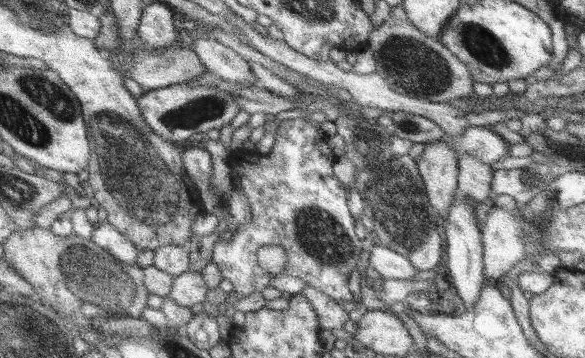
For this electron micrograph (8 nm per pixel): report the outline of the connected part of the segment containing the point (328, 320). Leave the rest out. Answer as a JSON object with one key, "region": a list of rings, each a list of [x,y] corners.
{"region":[[[306,286],[300,294],[313,304],[320,321],[321,330],[342,329],[344,324],[351,319],[348,313],[344,311],[343,304],[337,303],[333,298],[315,288]]]}

